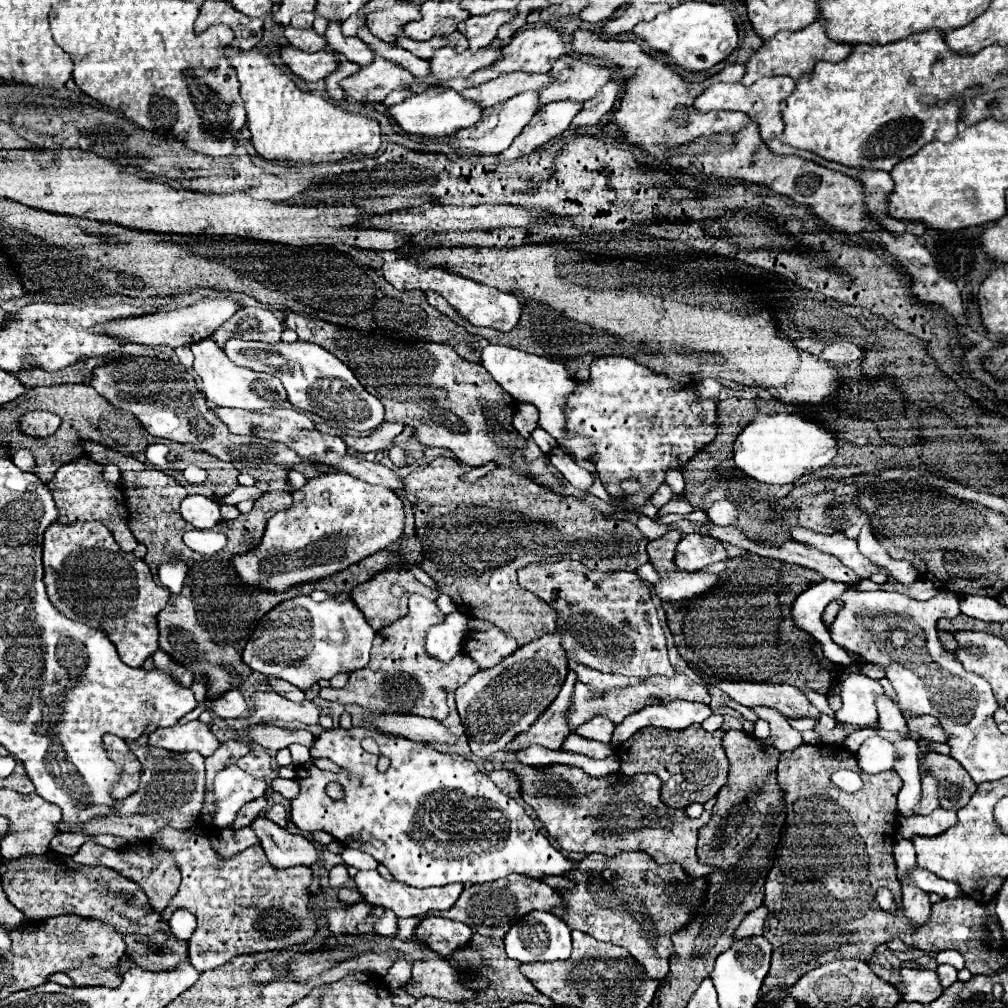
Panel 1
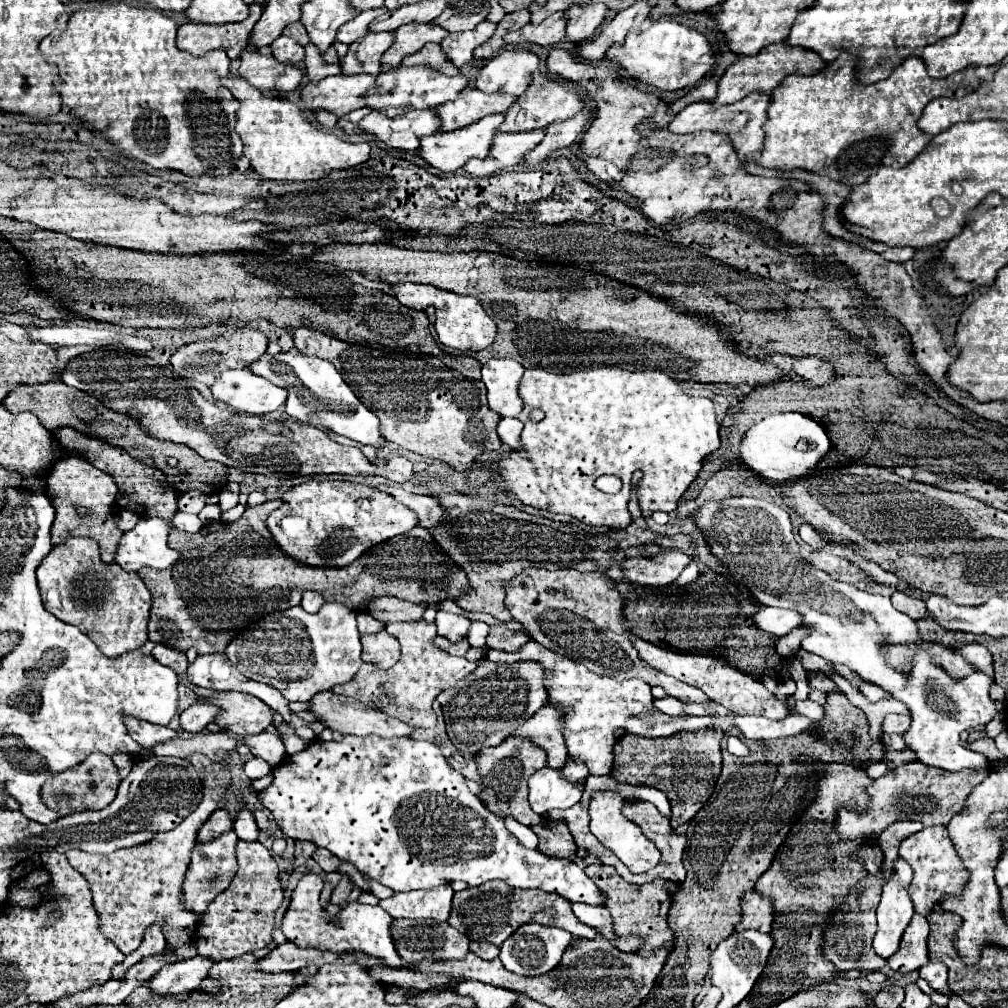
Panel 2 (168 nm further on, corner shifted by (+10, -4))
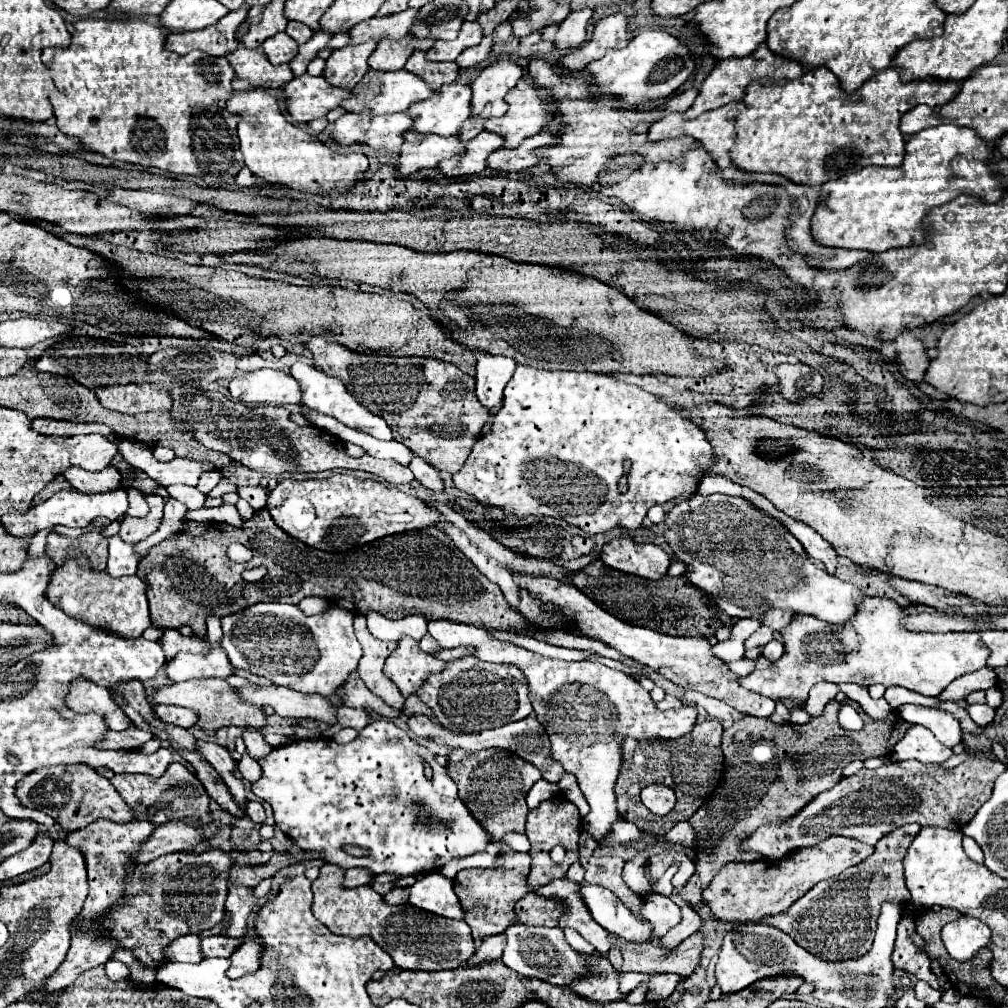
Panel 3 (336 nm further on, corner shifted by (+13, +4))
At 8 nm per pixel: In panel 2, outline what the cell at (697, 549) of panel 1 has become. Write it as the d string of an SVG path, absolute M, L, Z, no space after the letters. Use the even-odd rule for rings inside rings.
M662 549L652 557L644 557L644 555L626 557L620 563L620 567L624 571L624 577L632 583L664 587L674 583L690 561L692 557L684 555L678 549Z

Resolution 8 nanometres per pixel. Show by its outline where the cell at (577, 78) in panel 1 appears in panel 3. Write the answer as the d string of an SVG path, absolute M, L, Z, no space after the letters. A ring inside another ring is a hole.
M521 79L519 87L507 95L507 103L509 109L503 117L485 121L487 131L495 131L505 137L503 147L517 147L525 137L543 131L553 117L553 105L541 97L539 87L527 83L525 79Z

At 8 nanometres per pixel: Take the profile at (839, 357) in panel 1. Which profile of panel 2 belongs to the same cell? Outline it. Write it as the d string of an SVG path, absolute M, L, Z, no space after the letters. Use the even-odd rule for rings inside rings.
M800 357L796 359L792 369L798 377L810 383L810 387L820 387L834 379L832 365L826 365L826 361L818 361L816 357Z

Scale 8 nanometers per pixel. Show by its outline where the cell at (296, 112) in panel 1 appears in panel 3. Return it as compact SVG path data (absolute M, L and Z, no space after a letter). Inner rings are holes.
M265 89L233 91L227 101L227 111L241 117L237 131L245 165L267 183L287 185L297 191L327 193L333 187L349 189L369 167L369 161L363 153L337 153L311 133L303 131L299 125L289 123L277 105L277 99Z

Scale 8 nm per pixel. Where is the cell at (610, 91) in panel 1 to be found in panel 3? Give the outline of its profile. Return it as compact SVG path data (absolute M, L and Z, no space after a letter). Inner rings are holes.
M537 133L533 137L527 137L521 141L519 147L515 149L497 149L489 157L489 167L495 171L523 171L527 167L537 165L541 159L537 157L537 149L541 147L551 147L555 145L557 135L553 133Z

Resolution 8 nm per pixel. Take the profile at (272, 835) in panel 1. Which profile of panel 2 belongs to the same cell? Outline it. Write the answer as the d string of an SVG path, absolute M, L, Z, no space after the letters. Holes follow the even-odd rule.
M246 805L240 809L240 813L234 819L234 831L240 839L246 839L246 841L258 839L258 825L256 825L252 813L246 809Z

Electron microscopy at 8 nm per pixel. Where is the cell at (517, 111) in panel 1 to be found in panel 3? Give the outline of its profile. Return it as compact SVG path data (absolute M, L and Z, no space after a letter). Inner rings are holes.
M407 131L405 143L401 145L397 169L403 177L407 177L413 171L425 167L437 167L439 161L461 153L465 153L465 141L461 141L459 135L439 137L439 135Z

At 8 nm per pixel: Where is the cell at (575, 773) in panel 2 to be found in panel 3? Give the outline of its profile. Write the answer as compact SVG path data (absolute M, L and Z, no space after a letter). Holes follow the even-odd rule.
M567 771L563 773L563 777L559 781L559 789L564 797L572 803L575 803L577 807L579 807L579 799L585 799L578 786L576 777L571 773L567 773Z

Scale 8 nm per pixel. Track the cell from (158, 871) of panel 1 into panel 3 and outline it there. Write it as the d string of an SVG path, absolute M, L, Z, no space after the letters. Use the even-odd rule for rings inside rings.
M99 819L99 821L93 821L91 825L87 825L85 829L79 829L75 833L67 835L65 843L79 849L85 857L85 865L87 865L87 873L89 873L89 897L79 915L77 929L71 935L71 947L69 947L67 959L55 971L55 975L45 981L43 995L49 995L49 993L69 987L75 981L75 977L79 977L79 973L85 973L85 971L105 965L109 961L109 955L117 947L117 941L105 937L103 931L99 931L99 925L101 925L103 917L111 911L111 907L125 899L123 891L127 885L131 885L129 877L139 867L133 859L139 853L139 847L147 841L147 837L151 833L153 833L153 823L149 823L149 821L133 821L133 823L119 825L119 823L113 823L107 819Z

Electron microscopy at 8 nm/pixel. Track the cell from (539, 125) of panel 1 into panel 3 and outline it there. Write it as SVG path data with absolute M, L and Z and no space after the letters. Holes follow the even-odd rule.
M481 131L473 141L469 141L467 153L459 157L451 157L443 163L439 163L439 171L447 177L459 177L459 175L475 175L481 173L487 167L487 157L497 151L505 139L491 131Z

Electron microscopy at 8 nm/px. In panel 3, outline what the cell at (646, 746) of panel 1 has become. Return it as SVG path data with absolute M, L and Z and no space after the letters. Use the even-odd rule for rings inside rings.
M707 719L703 723L697 723L695 729L687 737L681 737L679 741L625 739L621 745L623 765L615 785L619 813L627 817L627 821L635 823L639 831L647 831L653 835L665 835L675 827L675 823L687 821L701 807L701 803L705 801L705 797L721 777L721 769L723 769L721 733L723 733L721 723L717 719ZM651 783L663 783L671 787L677 795L677 803L673 811L665 817L653 815L649 809L645 809L645 805L639 799L641 789Z

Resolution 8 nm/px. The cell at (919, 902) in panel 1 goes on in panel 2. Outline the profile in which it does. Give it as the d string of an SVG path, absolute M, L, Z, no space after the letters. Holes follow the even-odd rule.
M914 915L906 933L902 937L902 945L894 957L890 957L888 965L896 973L918 971L928 965L928 921L922 915Z

